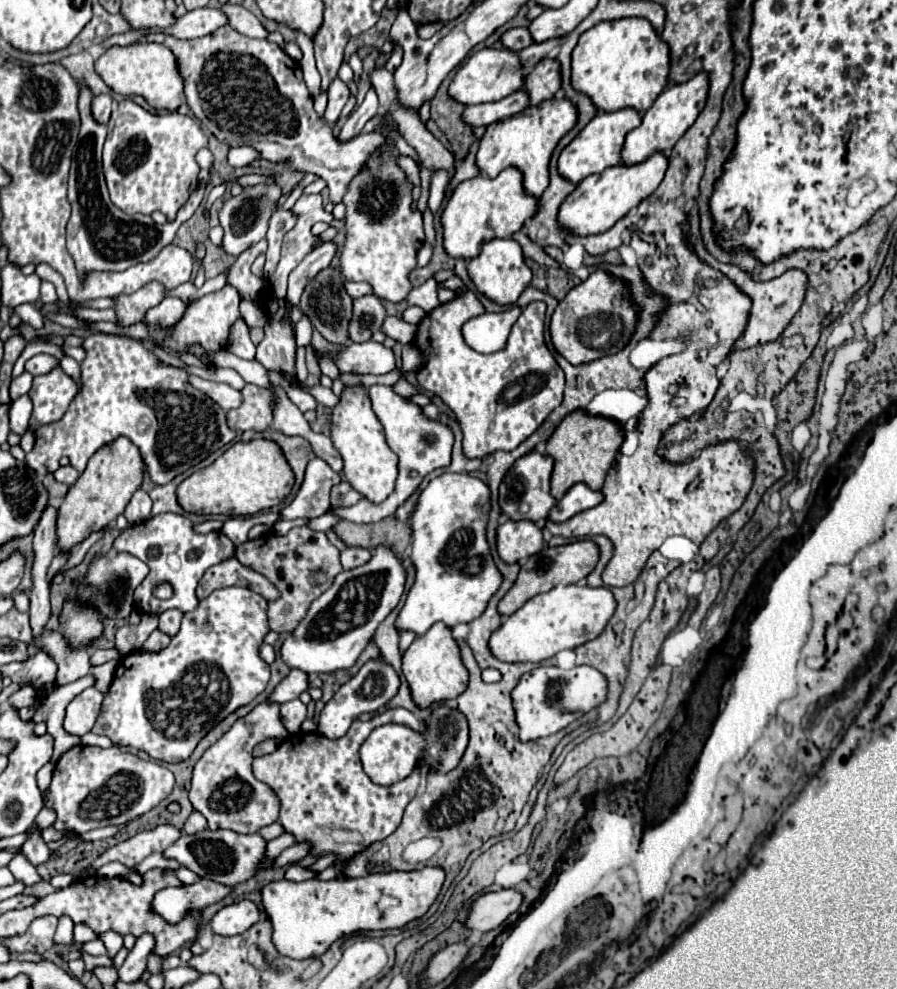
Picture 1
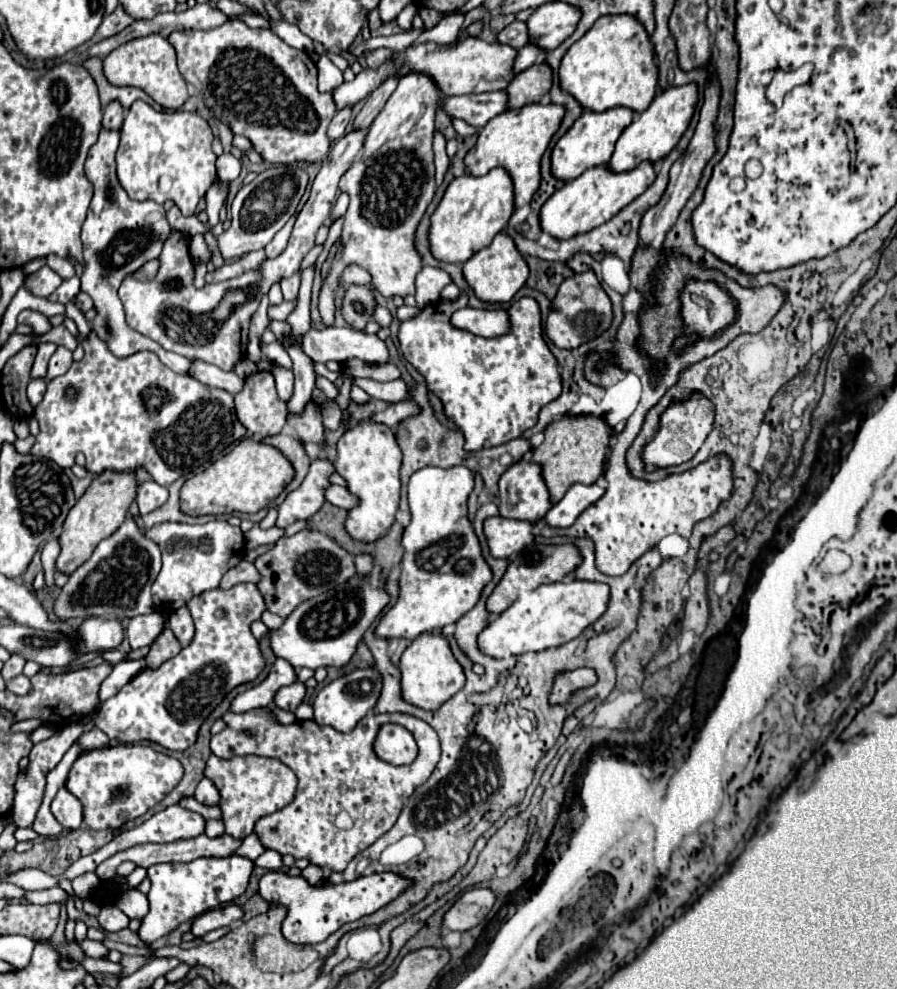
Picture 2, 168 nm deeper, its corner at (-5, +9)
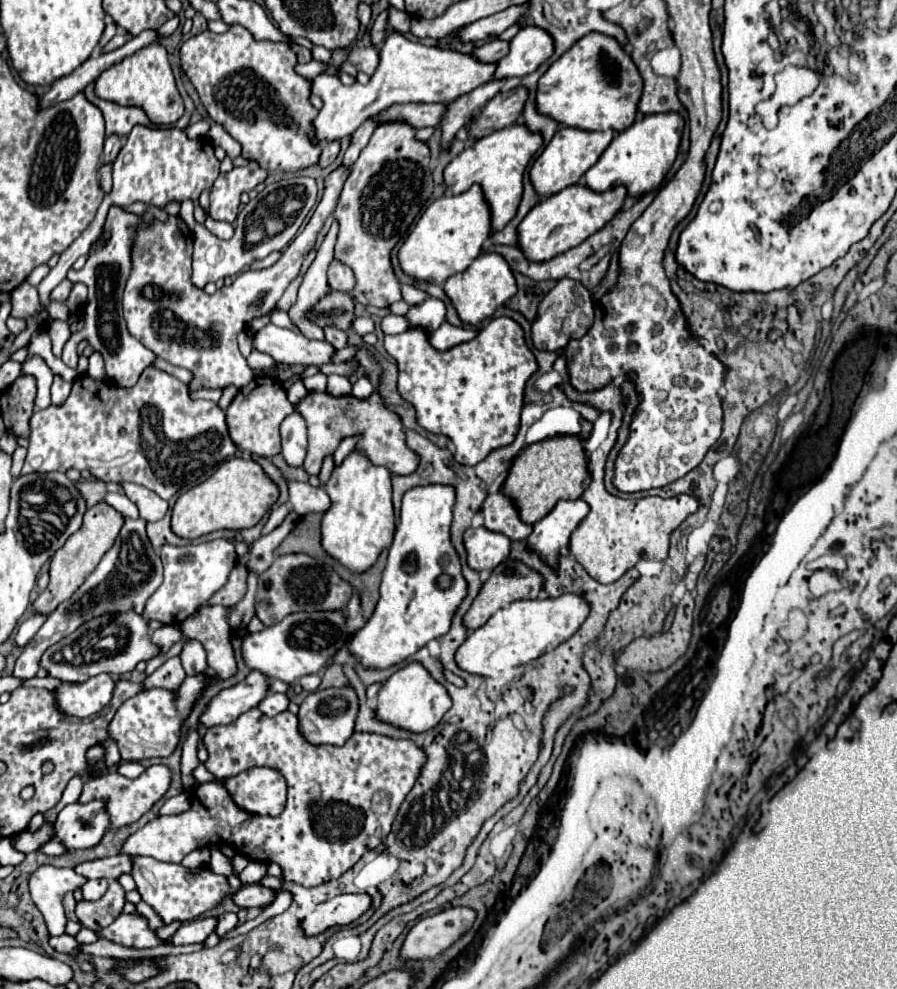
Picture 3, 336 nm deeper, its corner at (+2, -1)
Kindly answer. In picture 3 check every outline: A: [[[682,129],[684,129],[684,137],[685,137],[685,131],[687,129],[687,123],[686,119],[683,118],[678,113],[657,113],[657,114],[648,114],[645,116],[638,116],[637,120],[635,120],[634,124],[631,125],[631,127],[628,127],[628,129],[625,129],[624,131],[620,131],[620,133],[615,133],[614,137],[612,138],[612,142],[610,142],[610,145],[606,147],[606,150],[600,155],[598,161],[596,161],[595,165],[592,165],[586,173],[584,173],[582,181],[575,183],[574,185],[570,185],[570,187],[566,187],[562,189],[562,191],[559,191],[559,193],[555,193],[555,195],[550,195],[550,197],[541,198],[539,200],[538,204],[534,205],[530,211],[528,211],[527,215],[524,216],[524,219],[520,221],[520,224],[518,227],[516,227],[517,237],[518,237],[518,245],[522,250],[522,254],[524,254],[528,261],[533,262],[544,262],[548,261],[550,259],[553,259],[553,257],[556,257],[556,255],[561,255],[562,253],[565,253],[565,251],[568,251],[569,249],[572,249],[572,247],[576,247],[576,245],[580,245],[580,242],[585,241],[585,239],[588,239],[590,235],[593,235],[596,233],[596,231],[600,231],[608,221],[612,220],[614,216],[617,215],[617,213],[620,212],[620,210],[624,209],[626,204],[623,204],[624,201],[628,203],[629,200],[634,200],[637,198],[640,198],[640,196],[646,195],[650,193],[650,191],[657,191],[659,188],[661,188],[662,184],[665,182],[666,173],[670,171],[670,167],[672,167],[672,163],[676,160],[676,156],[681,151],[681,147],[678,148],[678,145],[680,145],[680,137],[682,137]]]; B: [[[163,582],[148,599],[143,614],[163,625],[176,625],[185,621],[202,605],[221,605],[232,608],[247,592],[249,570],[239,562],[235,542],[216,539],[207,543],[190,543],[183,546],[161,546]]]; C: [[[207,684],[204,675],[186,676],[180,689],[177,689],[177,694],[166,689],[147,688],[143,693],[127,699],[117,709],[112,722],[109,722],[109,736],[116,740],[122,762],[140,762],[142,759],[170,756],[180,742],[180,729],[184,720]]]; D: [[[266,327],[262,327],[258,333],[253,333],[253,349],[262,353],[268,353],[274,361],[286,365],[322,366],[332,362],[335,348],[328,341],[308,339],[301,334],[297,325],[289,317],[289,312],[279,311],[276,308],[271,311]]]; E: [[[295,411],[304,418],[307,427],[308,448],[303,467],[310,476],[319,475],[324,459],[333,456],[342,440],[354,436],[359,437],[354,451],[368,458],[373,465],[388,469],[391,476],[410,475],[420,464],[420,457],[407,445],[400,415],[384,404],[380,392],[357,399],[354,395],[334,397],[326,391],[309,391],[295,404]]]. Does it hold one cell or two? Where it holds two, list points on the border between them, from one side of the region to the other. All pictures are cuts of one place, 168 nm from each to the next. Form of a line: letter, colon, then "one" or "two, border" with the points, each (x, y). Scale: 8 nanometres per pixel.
A: two, border (582, 181), (595, 192), (601, 192), (621, 184), (625, 188), (629, 199)
B: two, border (238, 561), (227, 576), (226, 582), (207, 603)
C: one
D: two, border (269, 321), (278, 326), (293, 329), (300, 334)
E: one

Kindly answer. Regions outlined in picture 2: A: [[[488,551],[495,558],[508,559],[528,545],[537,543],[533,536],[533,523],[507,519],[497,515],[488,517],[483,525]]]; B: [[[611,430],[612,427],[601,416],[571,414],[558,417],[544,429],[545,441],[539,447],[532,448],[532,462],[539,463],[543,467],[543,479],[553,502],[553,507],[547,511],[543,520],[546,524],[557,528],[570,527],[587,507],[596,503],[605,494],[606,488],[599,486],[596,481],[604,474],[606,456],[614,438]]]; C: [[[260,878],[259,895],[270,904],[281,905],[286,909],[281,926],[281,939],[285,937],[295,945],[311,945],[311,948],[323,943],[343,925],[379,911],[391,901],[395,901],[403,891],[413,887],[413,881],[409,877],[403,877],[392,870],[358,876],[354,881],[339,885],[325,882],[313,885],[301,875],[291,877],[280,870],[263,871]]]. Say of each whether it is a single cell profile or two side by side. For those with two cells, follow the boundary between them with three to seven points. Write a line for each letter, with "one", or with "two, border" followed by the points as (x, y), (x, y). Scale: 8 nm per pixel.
A: one
B: two, border (595, 483), (584, 484), (582, 482), (575, 482), (553, 504)
C: one

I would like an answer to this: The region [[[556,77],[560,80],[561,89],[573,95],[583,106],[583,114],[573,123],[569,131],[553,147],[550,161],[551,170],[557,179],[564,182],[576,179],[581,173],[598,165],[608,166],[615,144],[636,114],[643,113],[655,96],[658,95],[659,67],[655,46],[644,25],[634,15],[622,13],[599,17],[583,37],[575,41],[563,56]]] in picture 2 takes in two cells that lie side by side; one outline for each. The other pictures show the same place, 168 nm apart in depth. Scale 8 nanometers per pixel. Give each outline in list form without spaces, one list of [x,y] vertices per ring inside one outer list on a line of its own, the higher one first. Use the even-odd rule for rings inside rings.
[[[627,13],[599,17],[585,35],[567,50],[556,77],[560,80],[561,89],[573,95],[584,109],[597,112],[622,106],[633,109],[635,114],[643,113],[658,95],[660,88],[655,46],[641,21]]]
[[[622,106],[612,107],[612,109],[600,112],[584,109],[579,119],[573,123],[569,131],[553,147],[550,157],[553,175],[557,179],[567,182],[576,179],[591,167],[597,167],[598,165],[608,166],[619,136],[632,123],[635,116],[633,109]]]

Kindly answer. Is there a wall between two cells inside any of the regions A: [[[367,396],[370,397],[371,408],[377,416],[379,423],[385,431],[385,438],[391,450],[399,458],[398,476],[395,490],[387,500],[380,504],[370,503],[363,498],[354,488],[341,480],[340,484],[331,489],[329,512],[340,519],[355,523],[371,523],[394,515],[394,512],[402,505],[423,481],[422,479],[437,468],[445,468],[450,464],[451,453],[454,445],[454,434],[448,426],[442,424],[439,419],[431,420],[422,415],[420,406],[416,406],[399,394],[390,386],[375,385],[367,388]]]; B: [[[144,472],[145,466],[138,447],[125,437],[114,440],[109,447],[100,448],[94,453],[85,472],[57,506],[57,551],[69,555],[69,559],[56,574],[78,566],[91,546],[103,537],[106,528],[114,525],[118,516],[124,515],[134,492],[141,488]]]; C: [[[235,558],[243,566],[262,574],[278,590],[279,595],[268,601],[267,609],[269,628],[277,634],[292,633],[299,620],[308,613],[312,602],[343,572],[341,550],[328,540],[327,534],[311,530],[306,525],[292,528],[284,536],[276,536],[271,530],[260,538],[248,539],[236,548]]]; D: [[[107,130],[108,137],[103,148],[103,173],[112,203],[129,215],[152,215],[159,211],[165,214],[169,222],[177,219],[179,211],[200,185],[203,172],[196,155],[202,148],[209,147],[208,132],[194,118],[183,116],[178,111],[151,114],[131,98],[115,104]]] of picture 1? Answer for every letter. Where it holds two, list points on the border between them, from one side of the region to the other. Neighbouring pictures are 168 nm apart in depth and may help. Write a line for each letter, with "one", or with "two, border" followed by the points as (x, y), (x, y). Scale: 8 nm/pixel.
A: two, border (362, 498), (353, 504), (334, 504), (331, 506)
B: two, border (105, 529), (93, 531), (76, 545), (69, 554)
C: one
D: one

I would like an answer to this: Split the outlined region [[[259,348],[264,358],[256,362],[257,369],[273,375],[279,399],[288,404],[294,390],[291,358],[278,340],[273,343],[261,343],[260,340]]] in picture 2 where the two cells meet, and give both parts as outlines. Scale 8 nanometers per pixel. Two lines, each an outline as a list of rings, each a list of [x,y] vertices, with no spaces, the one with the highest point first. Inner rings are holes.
[[[260,340],[259,348],[261,353],[263,353],[264,358],[275,362],[277,365],[282,365],[285,369],[292,370],[291,358],[289,358],[289,355],[285,351],[285,348],[283,348],[282,343],[278,342],[278,340],[273,343],[261,343]]]
[[[262,358],[256,364],[259,371],[268,371],[273,375],[279,399],[288,404],[294,390],[294,375],[292,370],[285,369],[282,365],[277,365],[275,362],[267,360],[267,358]]]

